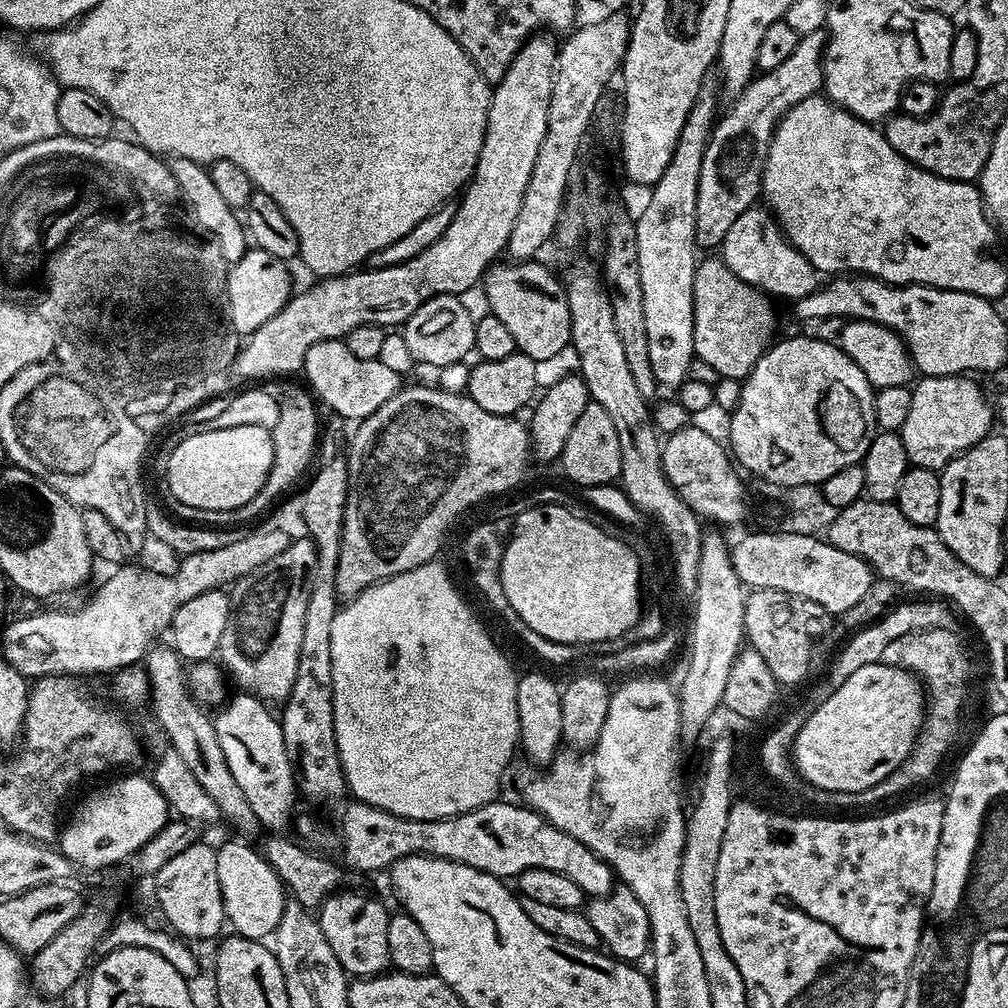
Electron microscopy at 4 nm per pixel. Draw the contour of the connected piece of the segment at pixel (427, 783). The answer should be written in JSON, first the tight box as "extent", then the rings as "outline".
{"extent":[330,562,520,820],"outline":[[[429,562],[418,566],[414,570],[406,570],[402,574],[398,574],[393,580],[383,580],[380,584],[371,584],[365,592],[360,593],[359,596],[353,596],[347,601],[348,604],[337,611],[334,622],[330,626],[330,658],[334,662],[334,678],[332,679],[332,693],[334,694],[334,734],[338,742],[338,754],[342,762],[342,770],[344,771],[344,782],[349,793],[353,792],[355,799],[362,804],[369,804],[375,808],[386,810],[395,816],[402,818],[414,818],[415,820],[445,820],[451,816],[457,816],[463,812],[469,812],[475,808],[481,808],[487,804],[492,803],[501,795],[500,793],[500,779],[504,776],[504,771],[508,768],[508,763],[512,760],[512,755],[518,752],[518,745],[520,742],[520,723],[518,722],[518,702],[516,701],[516,682],[518,679],[518,672],[512,669],[512,664],[506,657],[500,653],[498,645],[492,641],[492,636],[483,628],[482,625],[476,621],[474,613],[468,609],[468,604],[462,597],[456,593],[456,588],[452,585],[452,580],[448,577],[446,569],[440,565],[440,562]]]}

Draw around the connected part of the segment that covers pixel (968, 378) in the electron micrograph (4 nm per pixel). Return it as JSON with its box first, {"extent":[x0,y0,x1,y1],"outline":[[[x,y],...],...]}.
{"extent":[899,375,994,470],"outline":[[[971,375],[962,376],[926,376],[912,388],[910,398],[910,414],[899,434],[904,439],[909,465],[918,468],[942,470],[956,456],[970,450],[978,442],[982,442],[993,431],[994,404],[988,396],[975,384]]]}

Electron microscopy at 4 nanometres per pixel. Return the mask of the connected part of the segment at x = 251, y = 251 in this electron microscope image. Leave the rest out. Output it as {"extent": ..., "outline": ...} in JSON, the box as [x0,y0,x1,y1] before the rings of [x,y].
{"extent":[226,246,294,338],"outline":[[[255,246],[249,247],[238,266],[229,267],[226,277],[226,289],[228,288],[226,316],[237,336],[241,338],[251,336],[266,322],[270,322],[274,314],[278,314],[286,307],[294,292],[288,268],[289,265],[285,261],[274,258]]]}

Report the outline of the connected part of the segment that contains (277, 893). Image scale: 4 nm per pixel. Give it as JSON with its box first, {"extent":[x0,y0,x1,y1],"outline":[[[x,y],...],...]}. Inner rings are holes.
{"extent":[216,840,286,941],"outline":[[[228,840],[216,848],[218,858],[218,886],[222,886],[224,918],[231,931],[247,940],[267,941],[282,918],[286,903],[286,889],[280,876],[268,865],[259,851],[240,840]]]}

